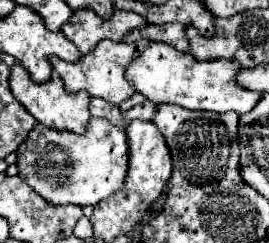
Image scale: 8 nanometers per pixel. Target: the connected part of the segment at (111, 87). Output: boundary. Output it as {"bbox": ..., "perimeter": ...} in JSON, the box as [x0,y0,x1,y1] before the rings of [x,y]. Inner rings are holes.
{"bbox":[51,40,147,104],"perimeter":[[[101,40],[101,44],[97,44],[95,52],[89,52],[85,54],[79,62],[65,62],[61,58],[53,58],[51,64],[53,64],[53,70],[61,76],[63,84],[65,84],[65,90],[67,92],[79,92],[79,90],[85,90],[89,92],[91,96],[97,96],[97,98],[103,98],[111,104],[121,104],[125,100],[129,100],[133,94],[135,94],[135,88],[133,84],[125,78],[125,70],[133,64],[133,60],[145,50],[147,42],[145,40],[139,40],[135,44],[125,44],[125,42],[113,42],[113,40]]]}

